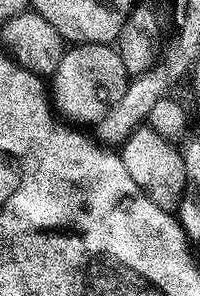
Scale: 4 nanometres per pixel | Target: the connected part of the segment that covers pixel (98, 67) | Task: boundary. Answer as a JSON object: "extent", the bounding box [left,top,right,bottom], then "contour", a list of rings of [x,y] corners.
{"extent":[48,43,128,127],"contour":[[[74,43],[63,52],[60,63],[53,71],[52,80],[48,85],[48,93],[52,98],[52,105],[57,116],[78,127],[86,127],[82,125],[94,127],[108,111],[108,107],[112,107],[112,103],[116,103],[116,99],[124,95],[128,84],[128,74],[113,44]]]}

